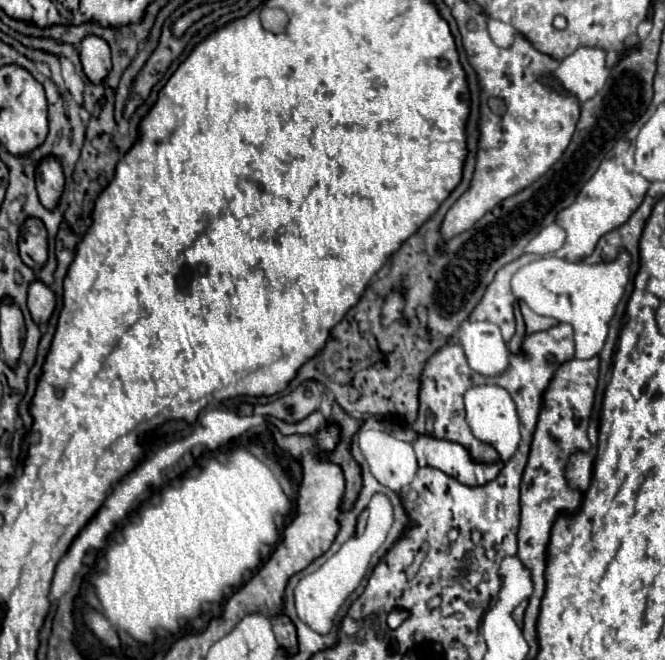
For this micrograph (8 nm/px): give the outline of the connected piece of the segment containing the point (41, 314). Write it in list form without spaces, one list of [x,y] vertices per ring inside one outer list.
[[[34,280],[28,288],[28,310],[32,314],[32,320],[36,324],[46,322],[54,312],[54,306],[56,306],[56,300],[52,290],[42,280]]]

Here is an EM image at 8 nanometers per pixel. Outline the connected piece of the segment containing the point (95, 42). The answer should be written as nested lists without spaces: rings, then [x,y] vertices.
[[[86,36],[80,42],[80,60],[90,82],[100,84],[112,68],[108,42],[100,36]]]

